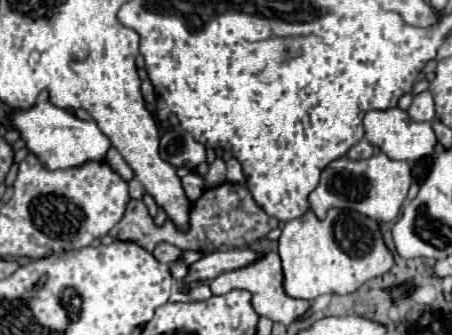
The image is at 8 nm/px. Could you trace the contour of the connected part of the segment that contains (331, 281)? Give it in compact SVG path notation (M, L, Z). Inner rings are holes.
M332 208L326 220L318 220L308 210L304 216L284 224L278 244L284 290L288 296L302 300L314 300L322 294L350 294L394 266L394 254L384 242L380 222L352 210Z

